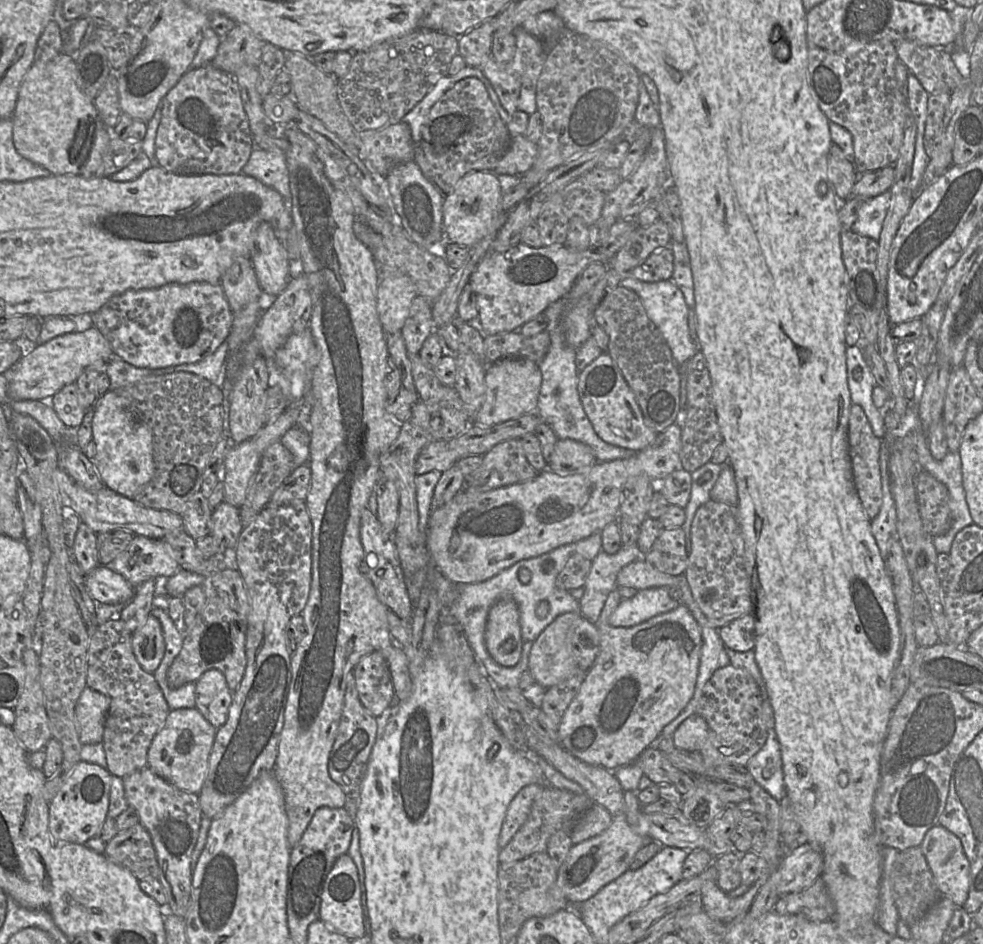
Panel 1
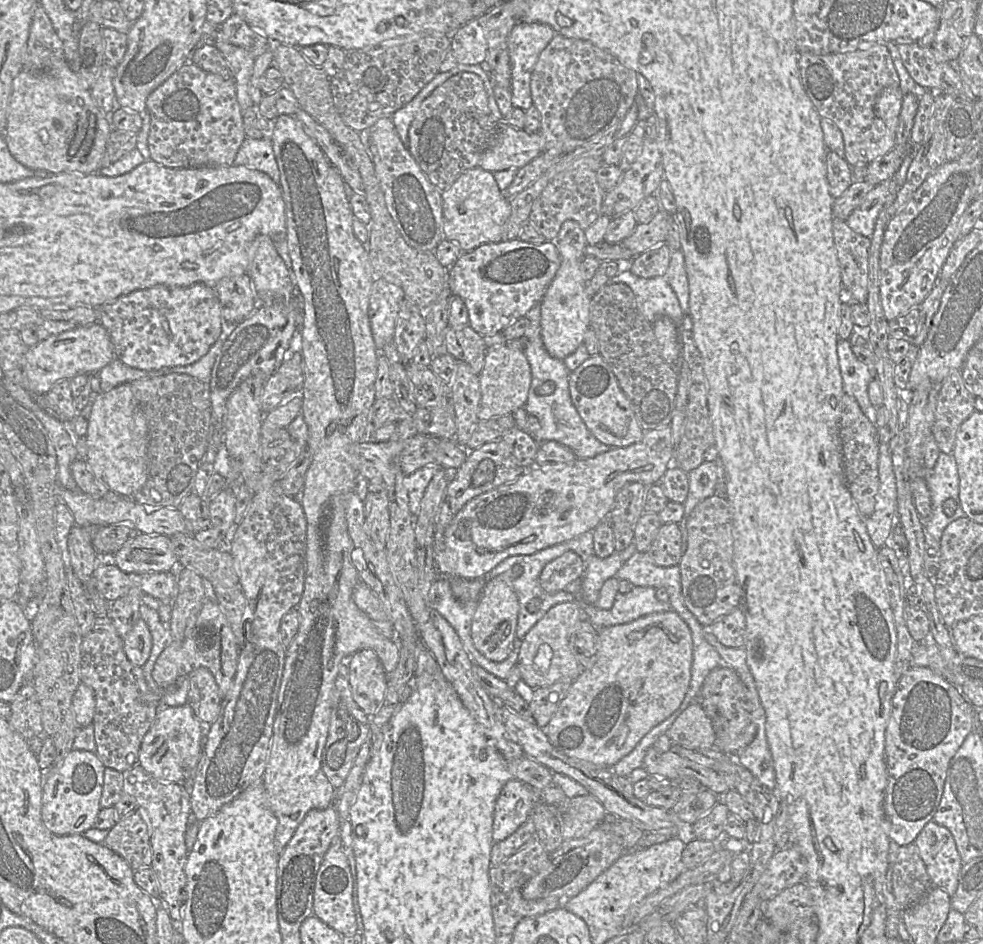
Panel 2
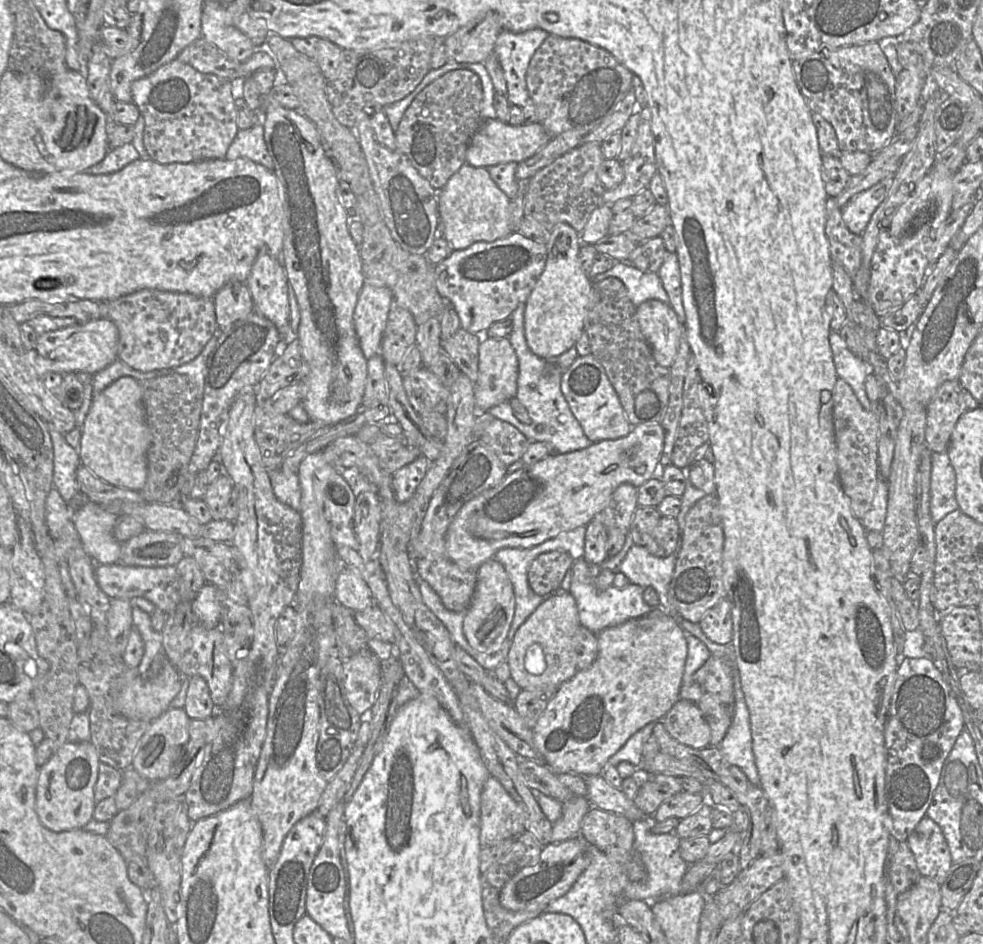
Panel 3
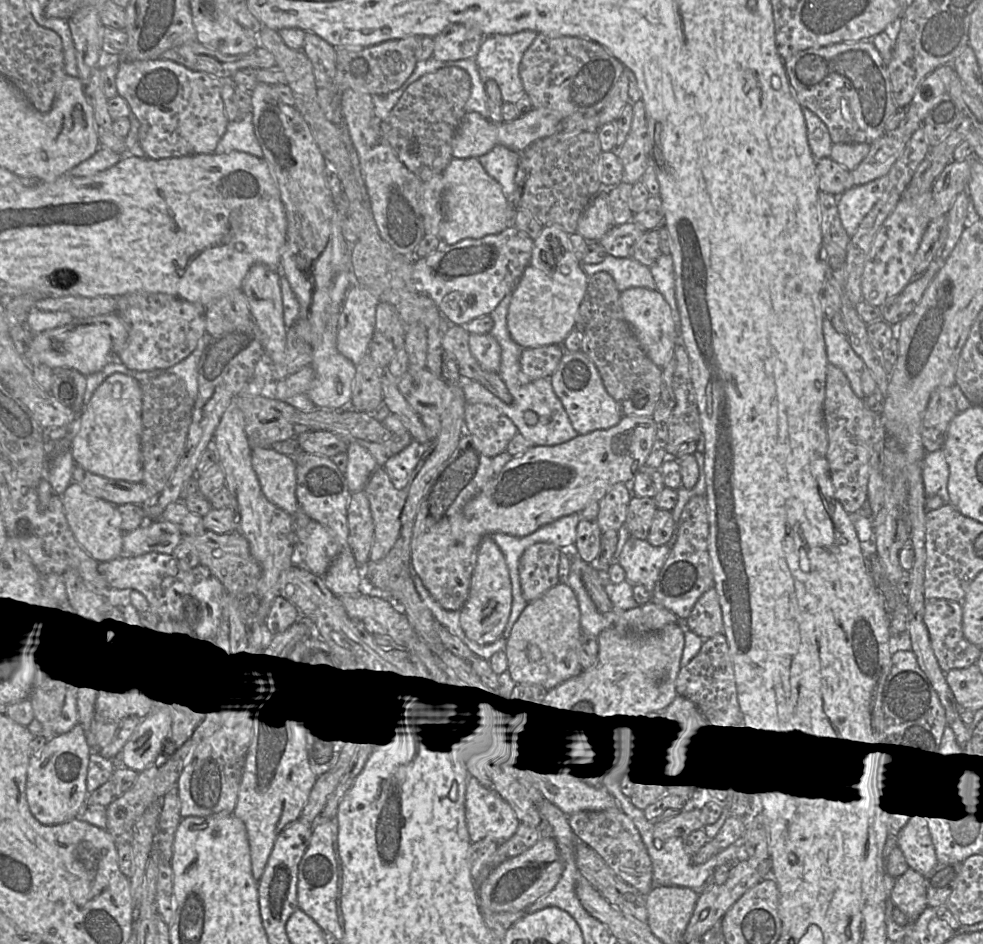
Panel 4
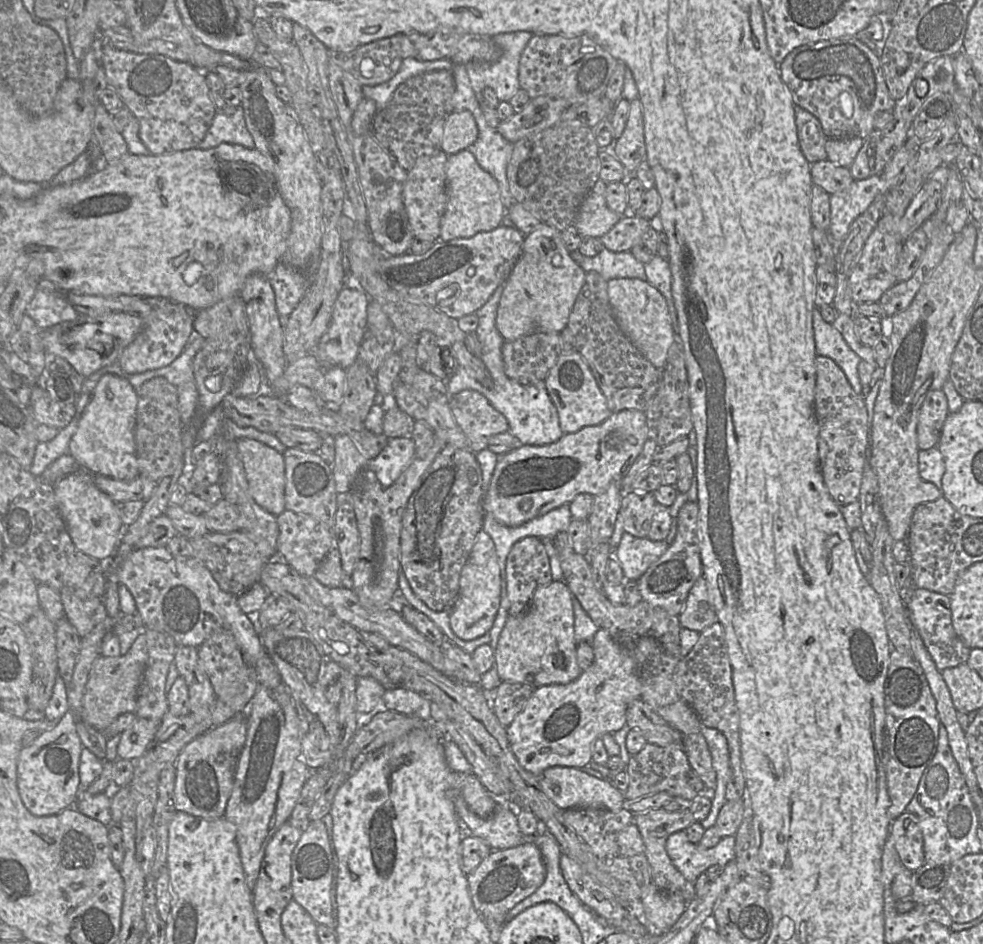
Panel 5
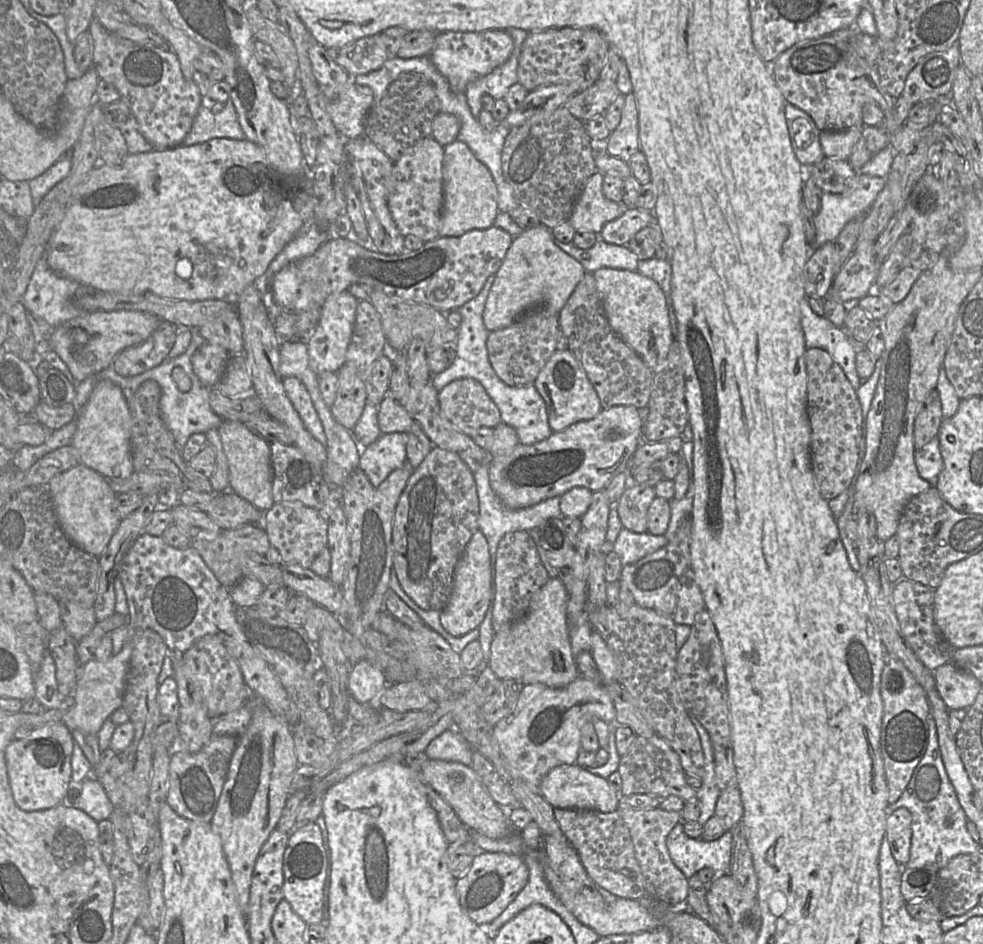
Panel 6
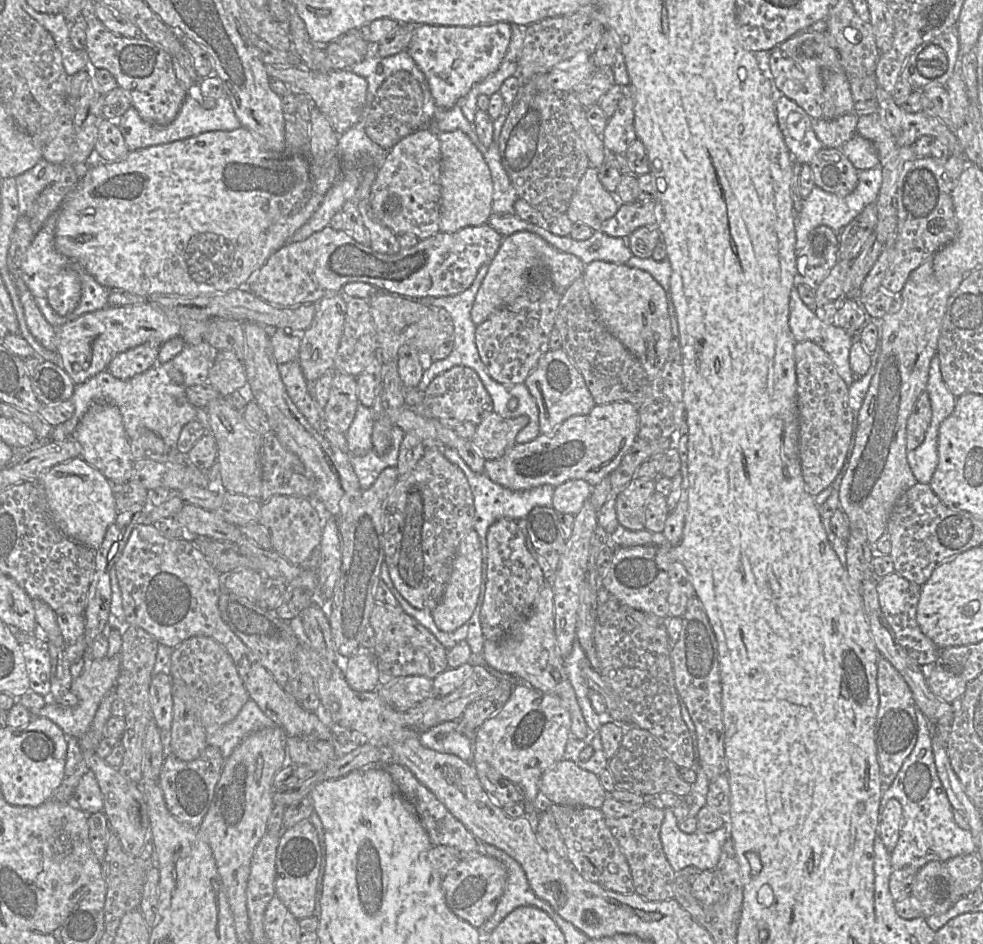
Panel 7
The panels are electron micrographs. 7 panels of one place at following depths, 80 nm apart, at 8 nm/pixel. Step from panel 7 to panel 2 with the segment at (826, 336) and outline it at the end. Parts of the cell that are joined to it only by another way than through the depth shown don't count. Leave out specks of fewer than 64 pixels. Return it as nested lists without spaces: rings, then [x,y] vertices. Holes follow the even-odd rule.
[[[839,338],[837,355],[844,392],[857,400],[865,416],[876,425],[876,407],[871,404],[868,396],[868,384],[873,379],[869,368],[857,359],[848,340]]]

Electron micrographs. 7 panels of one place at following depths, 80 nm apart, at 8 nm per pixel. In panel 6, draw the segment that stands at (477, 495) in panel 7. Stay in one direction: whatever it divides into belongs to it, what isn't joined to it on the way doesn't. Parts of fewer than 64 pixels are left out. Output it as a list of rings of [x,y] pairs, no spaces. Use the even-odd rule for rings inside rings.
[[[457,453],[459,454],[460,458],[468,465],[476,482],[477,494],[479,499],[478,529],[484,534],[487,539],[491,557],[491,567],[493,572],[496,561],[496,551],[500,540],[509,532],[529,532],[535,527],[544,523],[548,519],[562,518],[563,515],[560,510],[560,499],[559,497],[553,497],[530,507],[520,509],[509,509],[502,503],[502,501],[495,494],[490,485],[489,461],[476,462],[471,457],[469,457],[467,453]]]

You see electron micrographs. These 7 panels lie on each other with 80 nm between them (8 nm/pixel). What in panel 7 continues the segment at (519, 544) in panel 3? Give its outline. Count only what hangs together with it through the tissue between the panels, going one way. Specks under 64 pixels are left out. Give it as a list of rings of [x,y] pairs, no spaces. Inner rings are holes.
[[[596,404],[590,413],[568,418],[553,432],[540,434],[525,444],[516,444],[498,459],[486,460],[484,473],[493,482],[514,491],[542,485],[557,487],[576,479],[584,480],[594,487],[619,466],[638,438],[638,426],[638,409],[633,404]]]

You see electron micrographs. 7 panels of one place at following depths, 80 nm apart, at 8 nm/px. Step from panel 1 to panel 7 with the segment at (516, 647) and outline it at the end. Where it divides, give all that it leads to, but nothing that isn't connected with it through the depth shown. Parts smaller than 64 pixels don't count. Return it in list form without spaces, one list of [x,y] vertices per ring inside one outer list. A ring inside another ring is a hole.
[[[471,529],[459,544],[443,598],[431,611],[434,622],[440,630],[453,632],[469,621],[477,607],[482,582],[483,555],[480,539],[478,533]]]

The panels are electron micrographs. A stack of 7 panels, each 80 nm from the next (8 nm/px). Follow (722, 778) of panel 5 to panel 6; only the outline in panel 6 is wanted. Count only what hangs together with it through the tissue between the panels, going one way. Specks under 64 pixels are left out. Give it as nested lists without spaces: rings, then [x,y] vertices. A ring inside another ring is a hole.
[[[689,712],[688,714],[699,735],[705,758],[702,784],[697,791],[696,796],[701,809],[698,823],[703,826],[709,818],[715,815],[716,803],[721,791],[715,781],[714,754],[710,736],[706,729],[696,720],[696,718]]]

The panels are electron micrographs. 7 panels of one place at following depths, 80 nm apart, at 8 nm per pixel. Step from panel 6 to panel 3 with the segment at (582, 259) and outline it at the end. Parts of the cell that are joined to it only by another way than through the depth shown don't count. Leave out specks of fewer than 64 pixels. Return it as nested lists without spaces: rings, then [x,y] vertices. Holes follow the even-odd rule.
[[[617,261],[610,270],[597,275],[594,281],[607,277],[618,278],[624,284],[635,307],[651,299],[670,305],[669,297],[657,273],[641,271],[629,261]]]

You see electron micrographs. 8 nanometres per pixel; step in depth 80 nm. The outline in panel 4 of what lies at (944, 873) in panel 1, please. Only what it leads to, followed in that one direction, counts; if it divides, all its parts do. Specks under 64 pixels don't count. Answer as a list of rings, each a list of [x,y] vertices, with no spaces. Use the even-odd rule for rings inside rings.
[[[913,811],[896,833],[897,846],[909,867],[921,875],[927,874],[938,863],[927,818]]]

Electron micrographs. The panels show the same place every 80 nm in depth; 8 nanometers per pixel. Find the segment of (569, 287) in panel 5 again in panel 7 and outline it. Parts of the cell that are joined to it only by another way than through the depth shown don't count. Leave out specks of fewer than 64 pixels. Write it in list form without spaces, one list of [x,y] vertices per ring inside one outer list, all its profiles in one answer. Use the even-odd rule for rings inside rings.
[[[523,231],[506,236],[489,263],[487,274],[477,291],[471,318],[476,325],[479,325],[497,309],[515,300],[528,287],[531,274],[536,278],[548,278],[562,293],[575,280],[582,277],[584,268],[584,263],[578,257],[559,251],[537,234]]]

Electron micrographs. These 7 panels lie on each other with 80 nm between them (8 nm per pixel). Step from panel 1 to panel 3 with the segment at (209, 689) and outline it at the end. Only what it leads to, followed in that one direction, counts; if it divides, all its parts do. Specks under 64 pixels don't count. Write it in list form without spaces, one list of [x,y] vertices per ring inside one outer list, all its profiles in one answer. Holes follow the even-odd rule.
[[[190,677],[186,700],[183,709],[191,719],[206,719],[216,712],[209,687],[204,678]]]

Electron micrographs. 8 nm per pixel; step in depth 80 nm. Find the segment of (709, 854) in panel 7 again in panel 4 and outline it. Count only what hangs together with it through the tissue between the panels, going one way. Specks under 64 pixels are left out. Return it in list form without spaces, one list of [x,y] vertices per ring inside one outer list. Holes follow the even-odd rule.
[[[618,796],[617,810],[625,813],[635,824],[642,841],[647,849],[647,853],[652,863],[653,886],[676,886],[691,888],[700,894],[708,885],[712,884],[712,873],[721,864],[740,861],[739,841],[713,855],[702,864],[693,862],[693,856],[684,848],[683,839],[677,836],[670,837],[666,841],[660,841],[653,836],[654,822],[645,816],[642,810],[635,807],[629,796]]]

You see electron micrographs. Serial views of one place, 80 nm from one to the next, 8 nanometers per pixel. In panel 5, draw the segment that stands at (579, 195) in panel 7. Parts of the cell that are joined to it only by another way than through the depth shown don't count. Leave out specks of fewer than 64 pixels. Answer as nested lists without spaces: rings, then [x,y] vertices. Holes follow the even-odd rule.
[[[598,179],[580,206],[573,225],[581,237],[601,238],[622,217],[608,207],[606,185]]]

